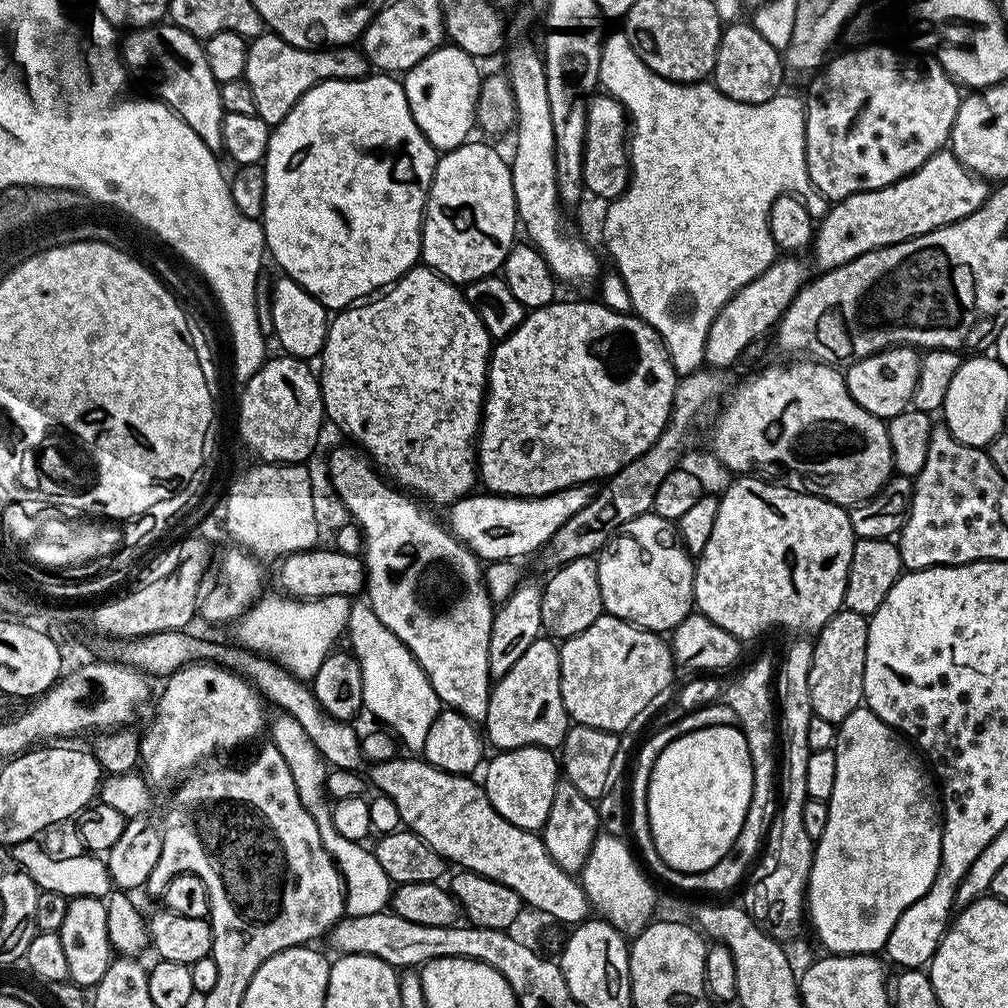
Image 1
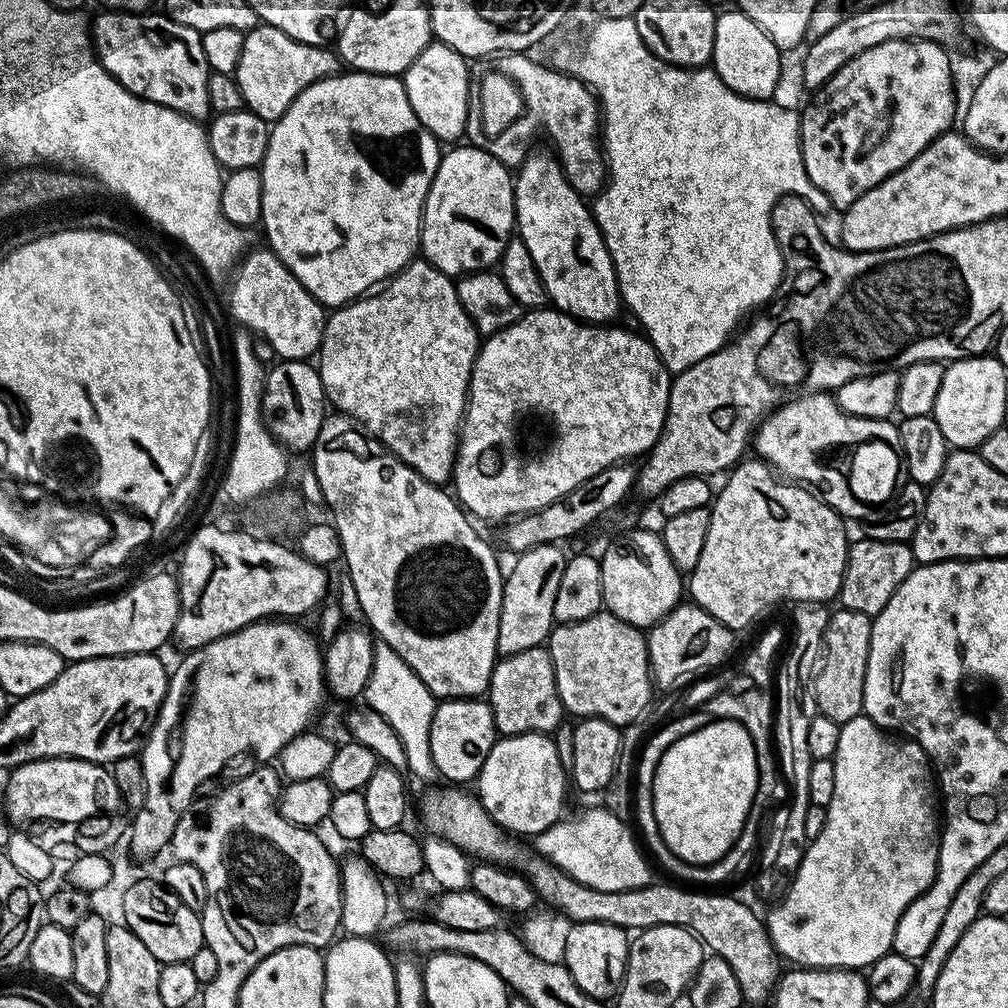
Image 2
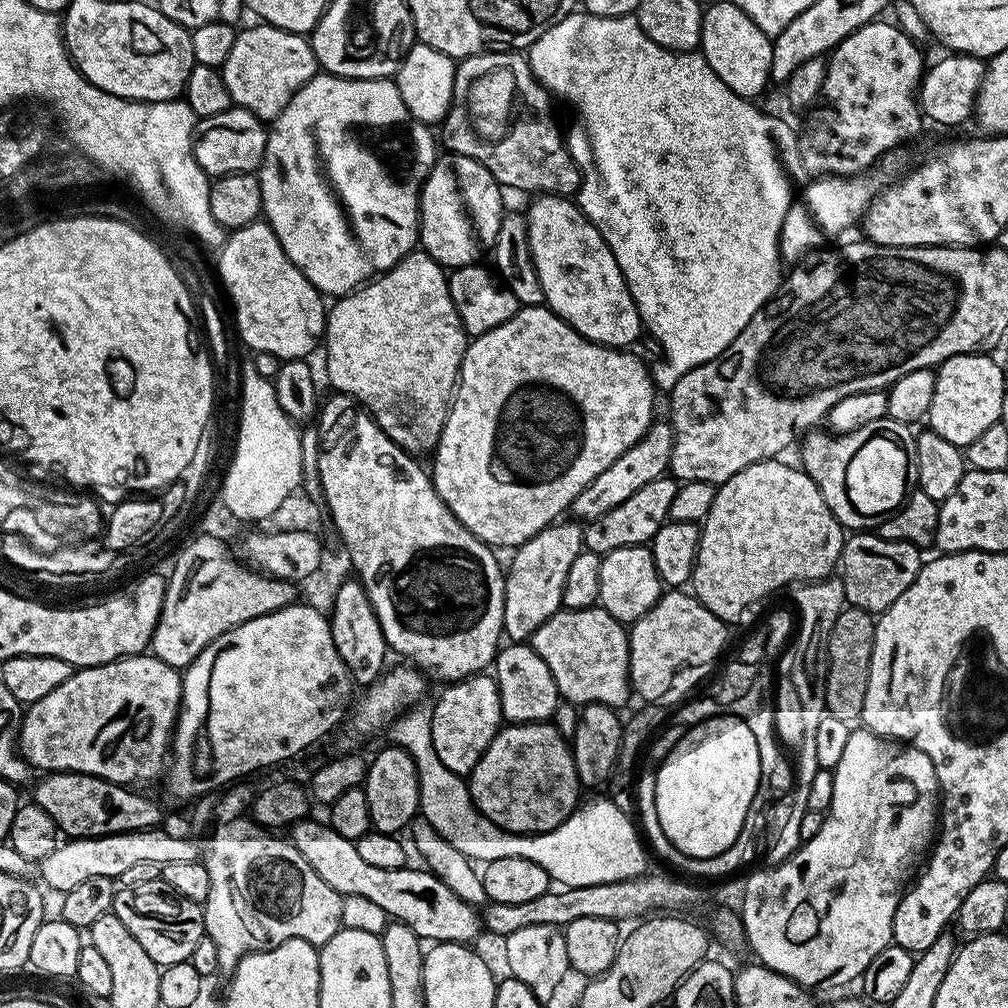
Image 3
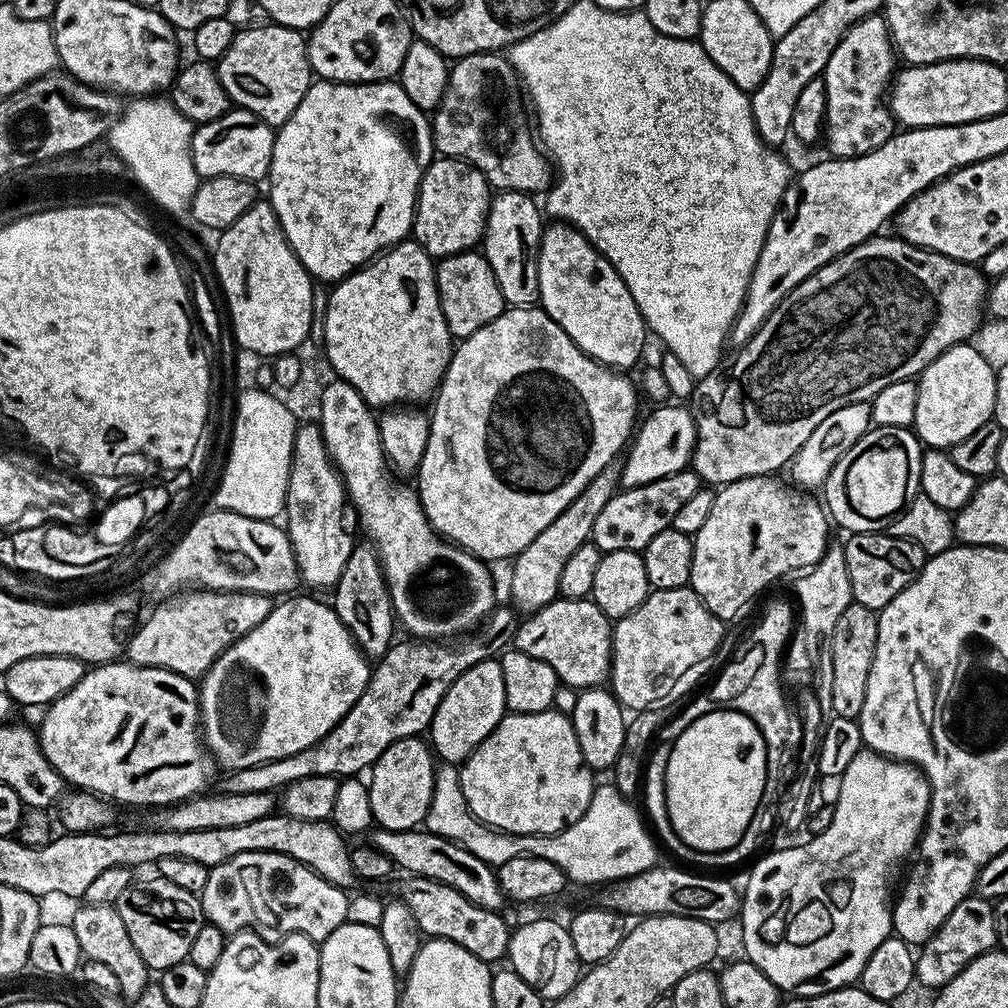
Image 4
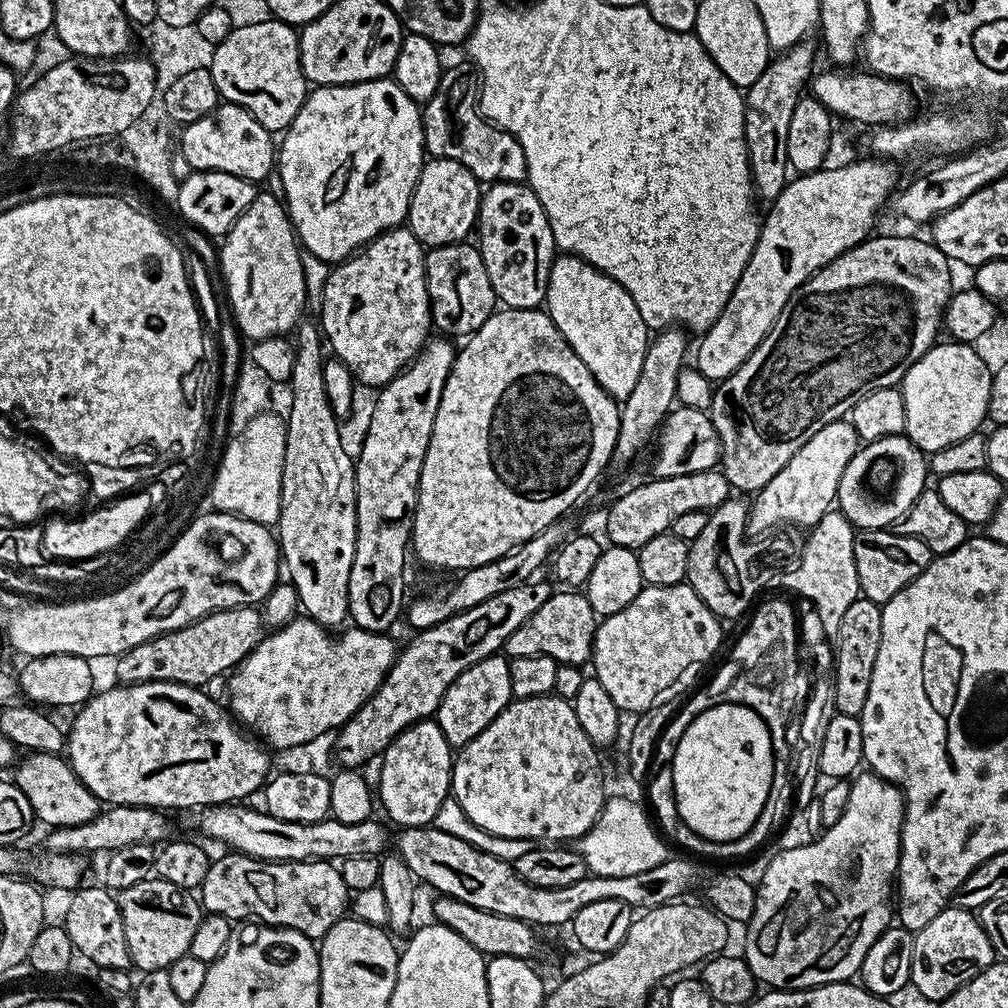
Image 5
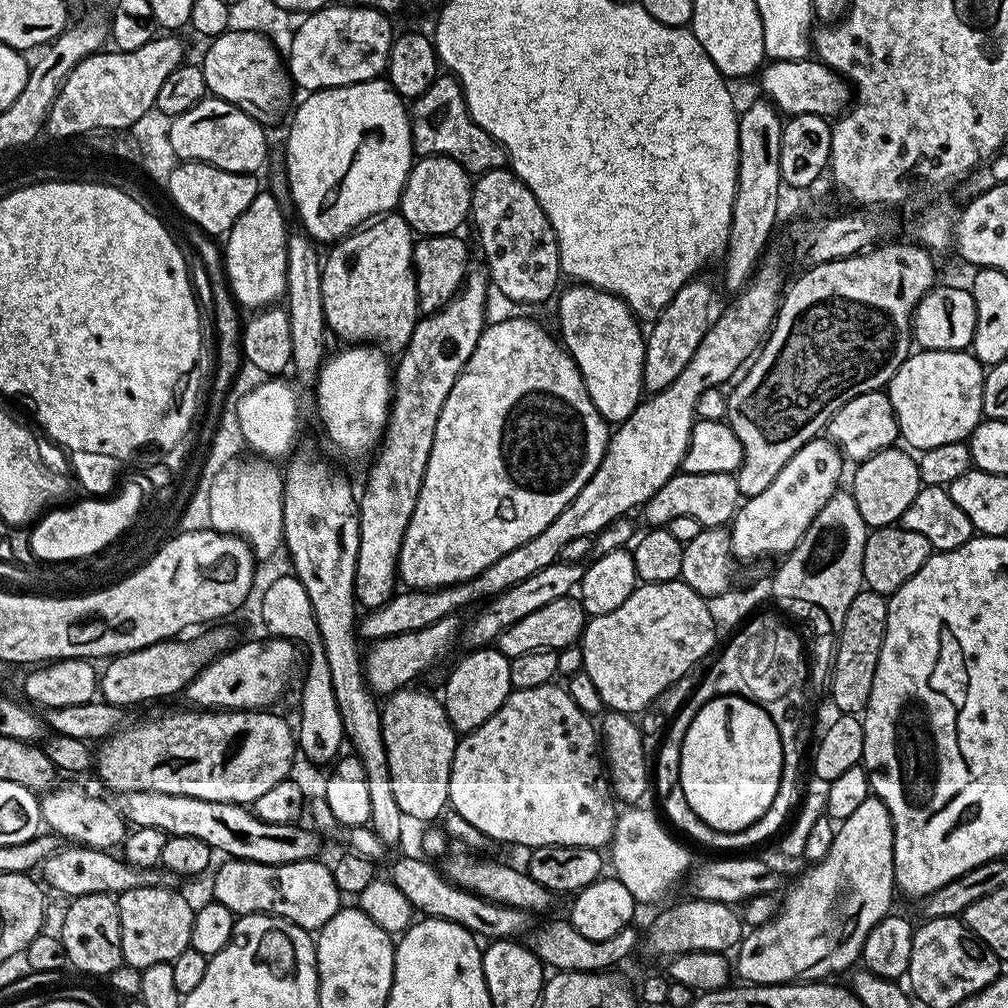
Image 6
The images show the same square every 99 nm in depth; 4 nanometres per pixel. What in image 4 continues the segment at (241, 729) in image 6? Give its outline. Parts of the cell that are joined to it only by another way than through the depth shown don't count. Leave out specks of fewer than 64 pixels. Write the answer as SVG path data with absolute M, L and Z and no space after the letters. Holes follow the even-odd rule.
M127 662L92 666L85 671L78 686L47 705L46 712L48 717L38 727L40 749L50 766L73 789L92 793L108 802L160 804L156 806L177 805L207 789L204 787L213 765L202 743L200 693L197 685L184 676Z

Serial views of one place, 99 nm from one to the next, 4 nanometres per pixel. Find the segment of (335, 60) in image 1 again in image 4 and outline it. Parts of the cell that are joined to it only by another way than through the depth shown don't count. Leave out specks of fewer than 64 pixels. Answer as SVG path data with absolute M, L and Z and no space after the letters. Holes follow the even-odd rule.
M264 22L261 28L241 27L230 50L218 61L218 71L229 101L273 126L290 119L314 82L305 33L275 22Z

